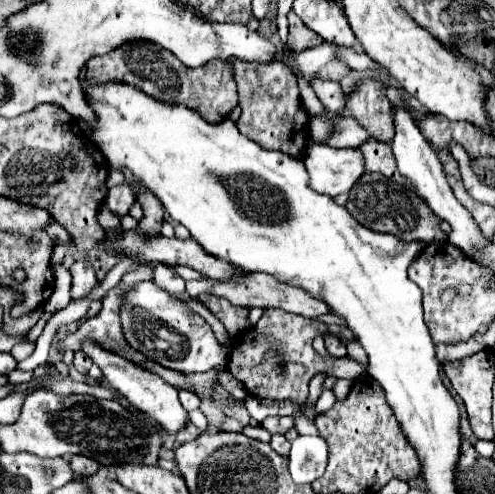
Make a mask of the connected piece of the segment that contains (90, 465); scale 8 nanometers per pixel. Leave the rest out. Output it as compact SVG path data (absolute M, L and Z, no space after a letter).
M73 455L69 459L69 463L71 463L71 469L75 471L75 475L91 475L91 471L99 469L99 463L95 463L89 457L81 457L81 455Z

